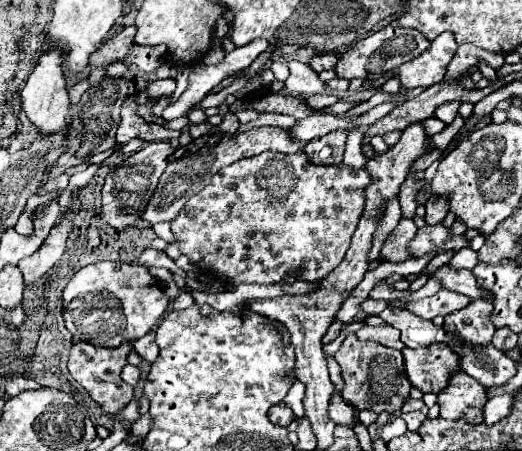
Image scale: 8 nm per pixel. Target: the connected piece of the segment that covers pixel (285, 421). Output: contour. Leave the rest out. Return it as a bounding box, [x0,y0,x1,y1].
[269,402,295,426]

